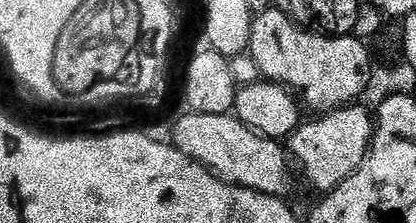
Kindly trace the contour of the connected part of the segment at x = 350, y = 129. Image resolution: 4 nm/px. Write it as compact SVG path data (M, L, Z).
M355 103L321 114L314 120L318 121L303 120L290 134L288 149L293 156L294 153L298 156L298 165L306 172L311 187L319 189L319 194L325 195L340 187L340 183L344 183L344 179L348 179L360 167L374 143L376 117L371 110L369 113L362 103Z

